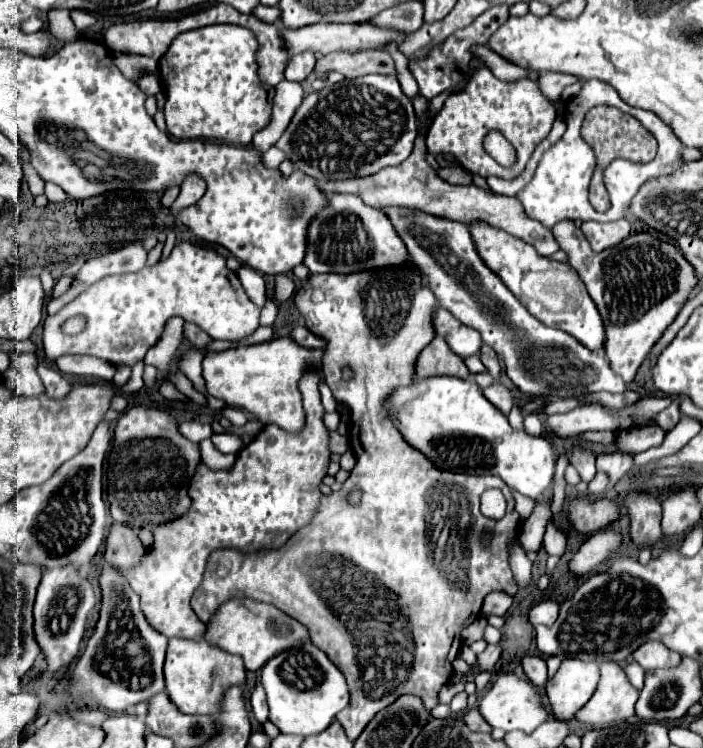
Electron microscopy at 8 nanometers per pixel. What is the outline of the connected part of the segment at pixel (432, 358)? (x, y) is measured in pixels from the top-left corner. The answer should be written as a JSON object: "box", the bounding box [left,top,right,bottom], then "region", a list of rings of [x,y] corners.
{"box":[416,336,470,380],"region":[[[436,336],[420,352],[416,362],[416,380],[424,380],[428,376],[460,376],[464,380],[470,376],[470,372],[464,360],[446,346],[444,338]]]}

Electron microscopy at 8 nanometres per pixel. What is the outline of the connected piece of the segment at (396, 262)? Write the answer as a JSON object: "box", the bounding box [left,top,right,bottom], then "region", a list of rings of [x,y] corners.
{"box":[304,194,410,274],"region":[[[352,194],[330,196],[330,206],[322,210],[310,224],[304,264],[310,268],[312,274],[352,274],[386,266],[400,266],[404,264],[404,260],[410,260],[408,250],[392,228],[388,216],[382,210],[364,204]]]}

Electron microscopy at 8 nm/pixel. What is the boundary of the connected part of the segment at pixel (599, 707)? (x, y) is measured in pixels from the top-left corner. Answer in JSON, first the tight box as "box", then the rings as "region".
{"box":[576,664,638,728],"region":[[[600,664],[600,680],[594,696],[576,712],[576,720],[602,728],[630,720],[638,690],[628,682],[620,664]]]}

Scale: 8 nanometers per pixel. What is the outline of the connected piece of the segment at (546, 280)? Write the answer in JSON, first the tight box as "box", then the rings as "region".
{"box":[470,224,604,350],"region":[[[470,224],[472,242],[476,244],[476,252],[484,260],[484,264],[504,282],[504,286],[520,300],[520,304],[536,316],[546,326],[560,328],[574,336],[578,342],[588,346],[590,350],[602,348],[604,344],[604,324],[602,318],[588,296],[584,282],[578,272],[568,262],[556,262],[546,256],[540,256],[536,248],[524,244],[524,240],[508,236],[500,232],[500,228],[492,228],[490,224]]]}

